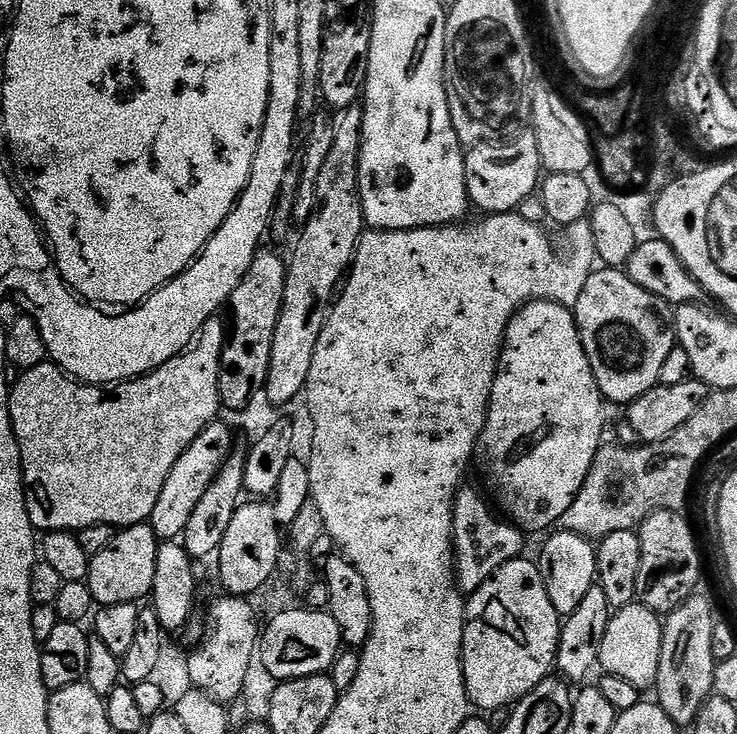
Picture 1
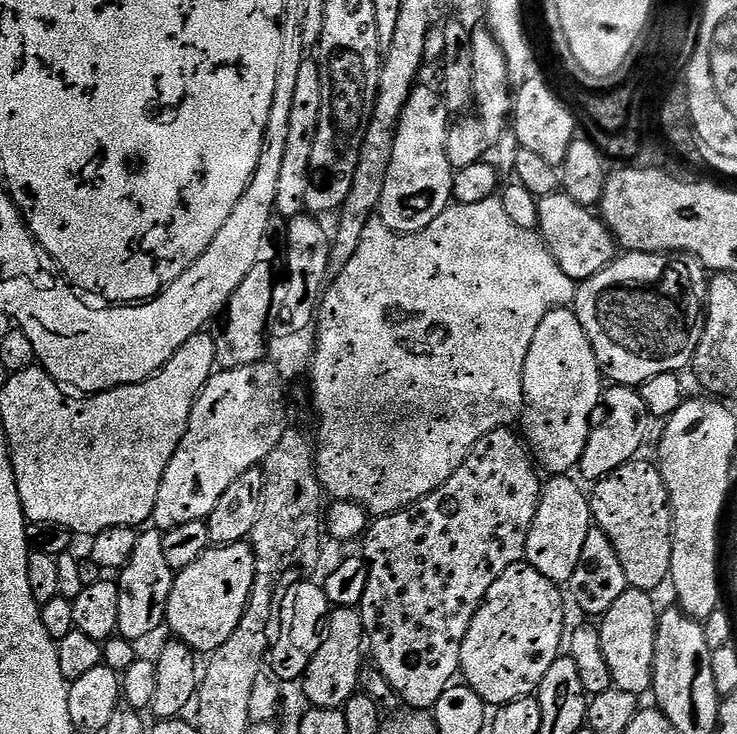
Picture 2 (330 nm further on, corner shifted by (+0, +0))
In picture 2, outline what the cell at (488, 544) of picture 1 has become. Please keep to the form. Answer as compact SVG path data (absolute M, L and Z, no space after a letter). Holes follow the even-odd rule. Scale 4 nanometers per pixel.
M511 427L490 430L475 446L466 454L462 466L442 482L430 494L426 494L420 500L415 500L407 508L400 508L385 516L377 516L369 523L363 537L364 551L362 556L368 563L369 582L366 584L365 594L358 605L360 620L364 623L364 635L370 656L374 659L374 666L384 675L386 682L390 682L393 693L408 703L407 707L412 710L435 709L438 698L447 688L452 687L460 672L460 655L462 654L462 642L466 638L466 630L470 630L470 622L474 614L480 608L480 603L486 598L490 586L498 582L498 578L512 564L519 564L525 559L524 551L530 534L530 526L536 517L536 511L540 505L540 493L542 491L541 473L526 447L525 441L519 435L512 433Z

